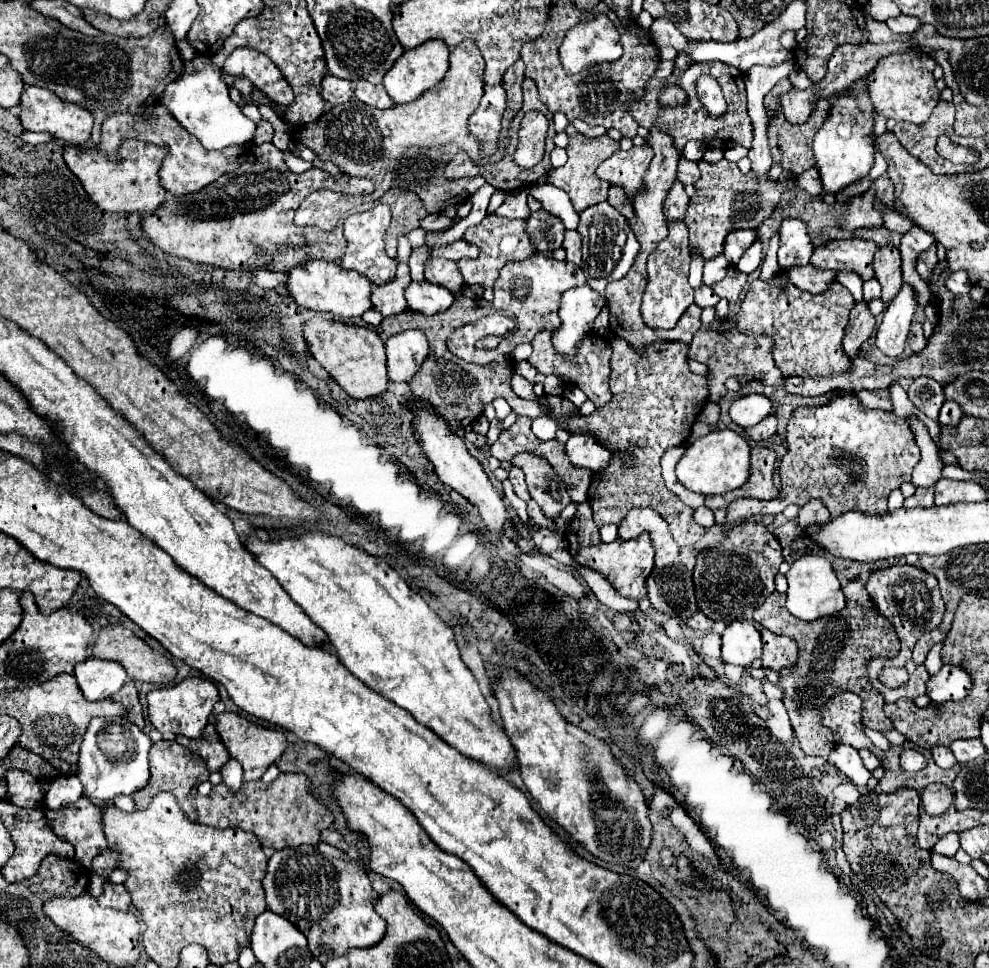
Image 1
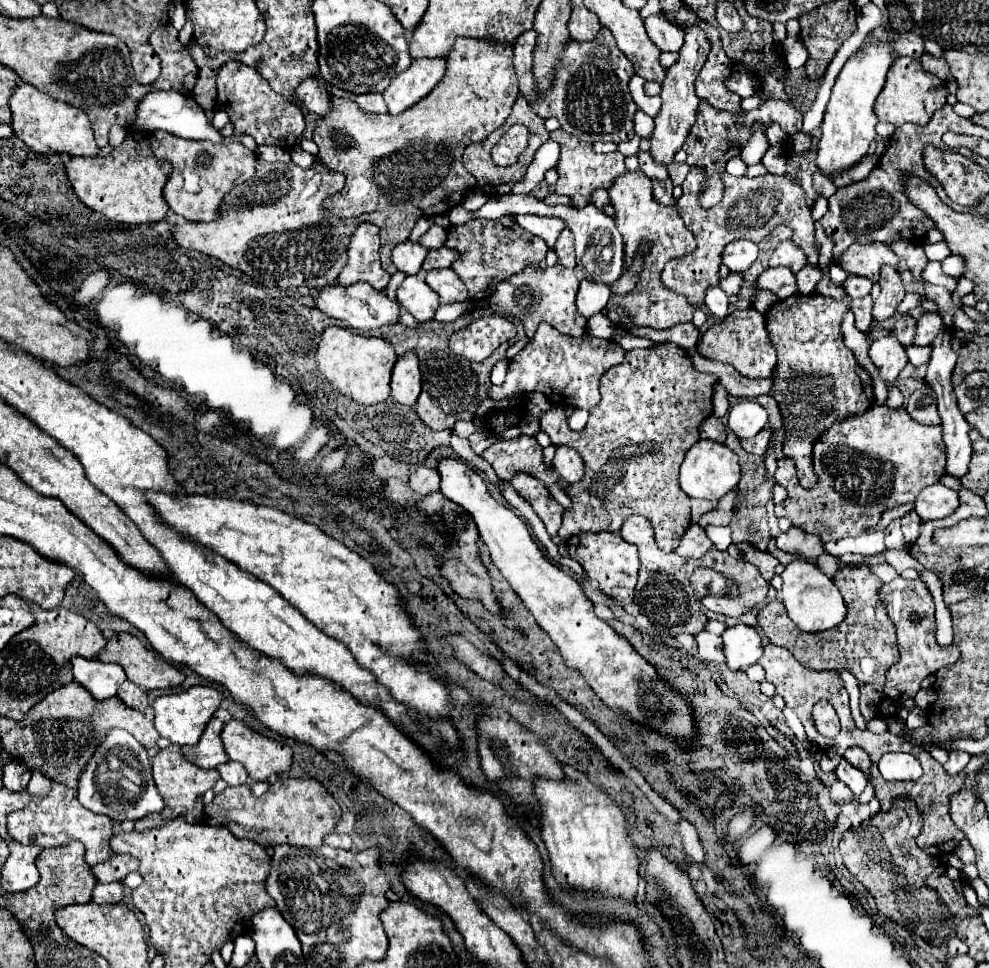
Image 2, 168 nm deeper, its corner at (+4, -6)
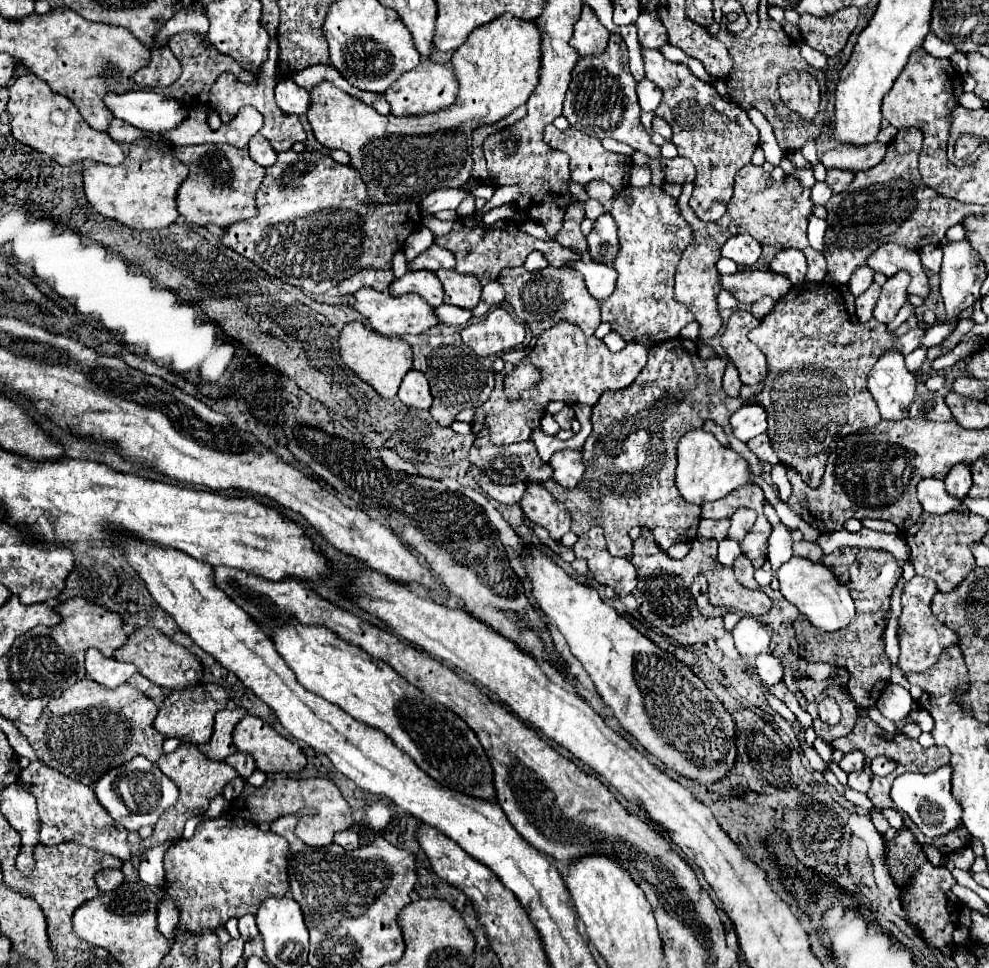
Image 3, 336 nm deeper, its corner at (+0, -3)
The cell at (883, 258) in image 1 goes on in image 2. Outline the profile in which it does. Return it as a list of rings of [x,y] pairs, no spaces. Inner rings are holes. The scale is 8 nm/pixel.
[[[883,266],[881,268],[881,278],[879,278],[881,294],[873,304],[873,318],[875,320],[887,320],[895,314],[897,306],[901,304],[905,296],[905,288],[901,284],[899,272],[893,266]]]

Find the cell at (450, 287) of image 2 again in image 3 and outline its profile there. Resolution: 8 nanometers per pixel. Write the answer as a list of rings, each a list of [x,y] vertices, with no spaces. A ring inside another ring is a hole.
[[[441,269],[435,273],[445,289],[445,303],[461,309],[477,307],[483,285],[475,275],[461,275],[455,269]]]

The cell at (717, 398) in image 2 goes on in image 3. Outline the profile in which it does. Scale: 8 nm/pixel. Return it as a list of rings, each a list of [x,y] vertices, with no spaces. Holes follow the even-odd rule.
[[[733,363],[727,365],[725,369],[725,375],[723,375],[723,389],[729,397],[739,397],[739,389],[741,389],[741,379],[739,379],[739,373],[737,373],[737,367]]]

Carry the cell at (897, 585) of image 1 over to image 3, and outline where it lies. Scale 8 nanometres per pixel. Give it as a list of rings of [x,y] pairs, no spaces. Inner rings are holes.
[[[915,575],[905,587],[903,587],[903,595],[901,595],[901,625],[905,627],[905,635],[899,637],[899,647],[901,647],[901,655],[899,655],[899,667],[903,673],[907,671],[925,671],[929,669],[933,663],[937,663],[937,657],[941,655],[941,651],[949,645],[957,645],[959,637],[945,627],[941,621],[937,621],[937,617],[931,613],[931,599],[937,593],[937,585],[933,583],[933,579],[927,577],[919,577]]]

